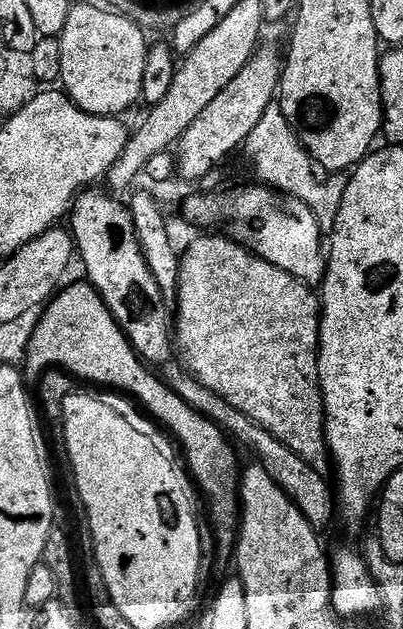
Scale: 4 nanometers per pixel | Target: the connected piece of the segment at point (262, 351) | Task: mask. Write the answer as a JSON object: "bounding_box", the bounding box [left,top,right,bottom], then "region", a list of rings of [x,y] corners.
{"bounding_box":[173,236,329,468],"region":[[[199,236],[195,243],[188,248],[187,251],[182,251],[179,260],[179,288],[177,291],[177,299],[179,298],[179,323],[176,321],[173,326],[173,342],[177,347],[177,354],[183,357],[186,373],[190,374],[195,381],[200,382],[202,386],[211,394],[216,394],[224,398],[228,404],[232,406],[237,412],[244,413],[249,420],[253,420],[261,428],[265,428],[265,432],[269,432],[277,440],[281,440],[281,444],[285,444],[285,448],[289,448],[289,452],[293,452],[297,456],[301,456],[301,460],[305,460],[310,466],[319,468],[322,467],[322,462],[325,463],[329,458],[329,451],[327,448],[327,436],[325,433],[325,419],[323,417],[323,394],[319,391],[319,320],[321,317],[321,298],[312,287],[306,286],[301,280],[297,280],[293,276],[289,276],[289,272],[281,272],[281,268],[277,268],[273,264],[269,264],[263,258],[256,258],[250,250],[242,247],[237,242],[231,241],[225,236]]]}

